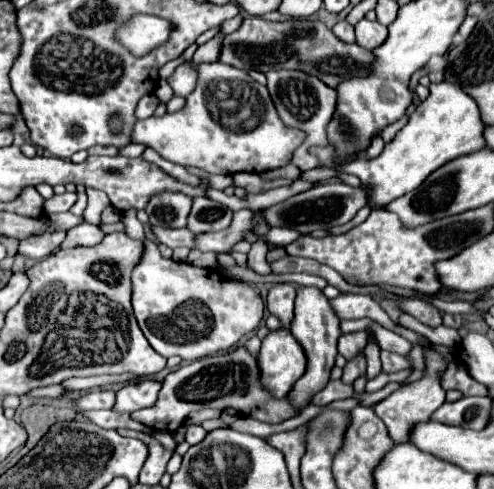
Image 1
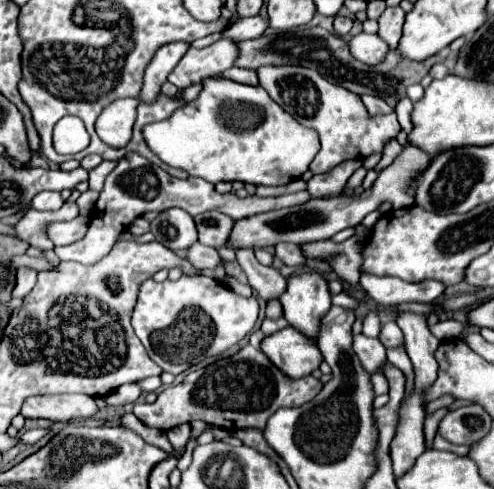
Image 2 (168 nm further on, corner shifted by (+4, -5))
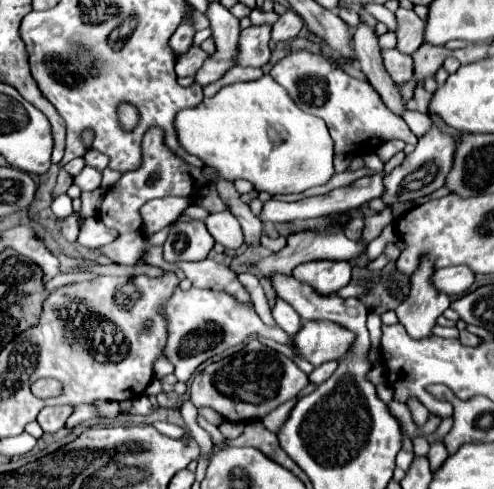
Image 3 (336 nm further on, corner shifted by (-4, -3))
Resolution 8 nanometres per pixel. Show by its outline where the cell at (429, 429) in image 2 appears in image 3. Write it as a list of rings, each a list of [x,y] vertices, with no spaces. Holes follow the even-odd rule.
[[[438,439],[438,441],[434,441],[434,443],[430,445],[430,451],[428,451],[427,457],[430,463],[430,469],[432,473],[434,473],[434,471],[440,468],[440,463],[448,457],[448,451],[446,451],[442,439]]]

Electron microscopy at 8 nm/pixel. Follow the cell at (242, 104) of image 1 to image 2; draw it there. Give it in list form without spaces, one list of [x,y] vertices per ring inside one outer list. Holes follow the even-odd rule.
[[[216,77],[206,79],[200,97],[180,107],[180,111],[174,111],[170,119],[150,123],[148,127],[144,127],[144,137],[148,147],[164,163],[172,167],[180,167],[188,171],[188,175],[202,177],[210,183],[242,181],[242,183],[270,185],[270,187],[288,185],[308,171],[312,159],[320,151],[318,133],[310,127],[300,125],[274,99],[270,99],[270,95],[260,85],[252,87],[252,85],[242,85],[236,81],[216,79]]]

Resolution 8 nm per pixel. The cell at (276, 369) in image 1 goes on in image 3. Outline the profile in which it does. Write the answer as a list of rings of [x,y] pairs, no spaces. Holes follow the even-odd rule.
[[[308,321],[292,337],[292,349],[300,359],[318,367],[326,361],[340,359],[348,351],[352,337],[348,329],[330,321]]]

